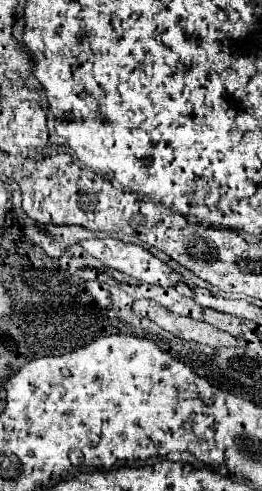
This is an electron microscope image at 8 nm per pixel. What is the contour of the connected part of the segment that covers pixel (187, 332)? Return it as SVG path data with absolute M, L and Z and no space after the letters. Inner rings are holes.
M135 300L133 312L153 320L167 332L171 332L179 338L185 338L185 340L195 340L195 342L207 344L207 346L237 346L237 340L231 334L221 332L221 330L213 328L211 324L173 314L153 300Z

